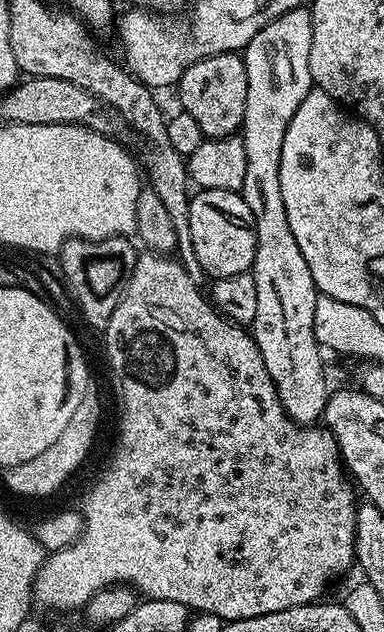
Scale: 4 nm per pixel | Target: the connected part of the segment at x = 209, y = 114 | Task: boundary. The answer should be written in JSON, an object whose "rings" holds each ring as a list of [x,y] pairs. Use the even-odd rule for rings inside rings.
{"rings":[[[223,51],[190,65],[178,84],[179,106],[202,129],[205,139],[224,139],[243,128],[246,113],[246,65],[235,51]]]}

